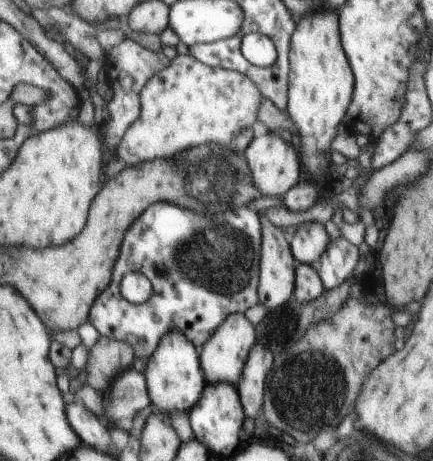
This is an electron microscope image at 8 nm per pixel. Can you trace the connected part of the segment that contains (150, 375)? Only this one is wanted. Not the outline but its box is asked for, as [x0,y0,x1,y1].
[145,329,207,415]

